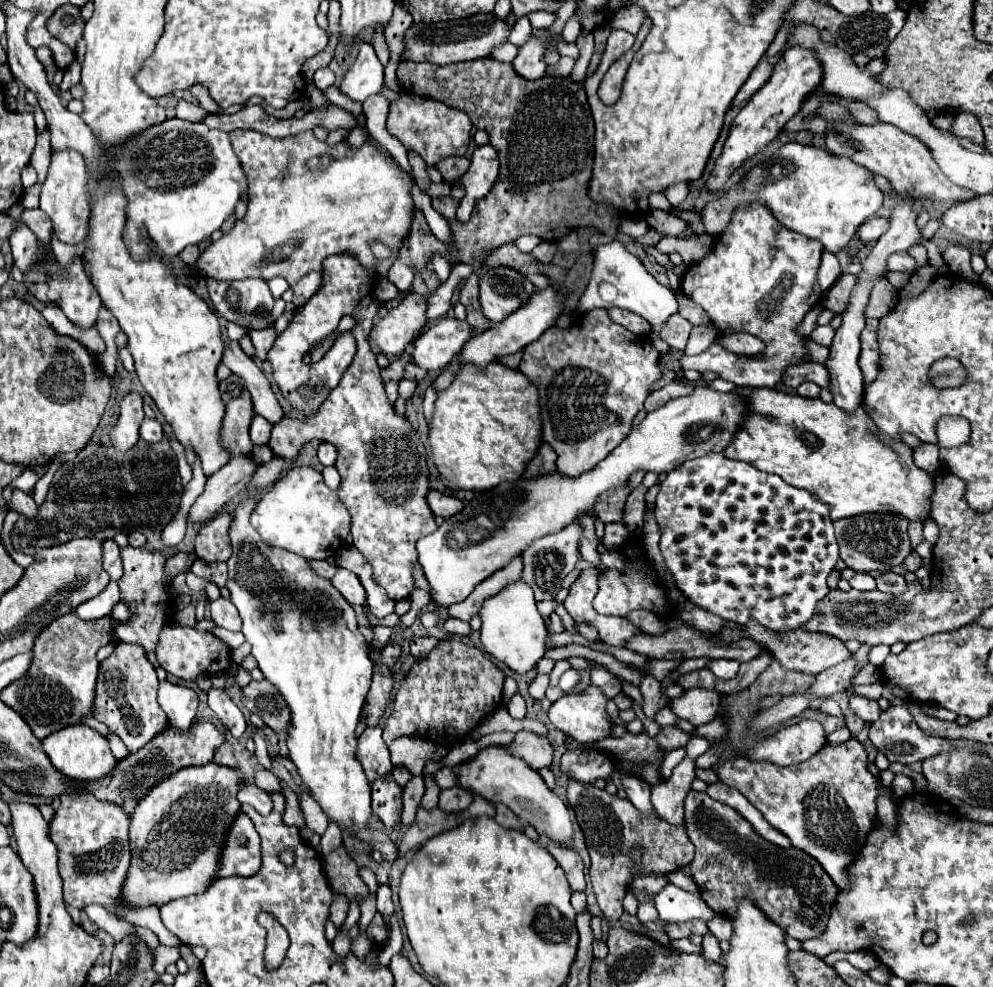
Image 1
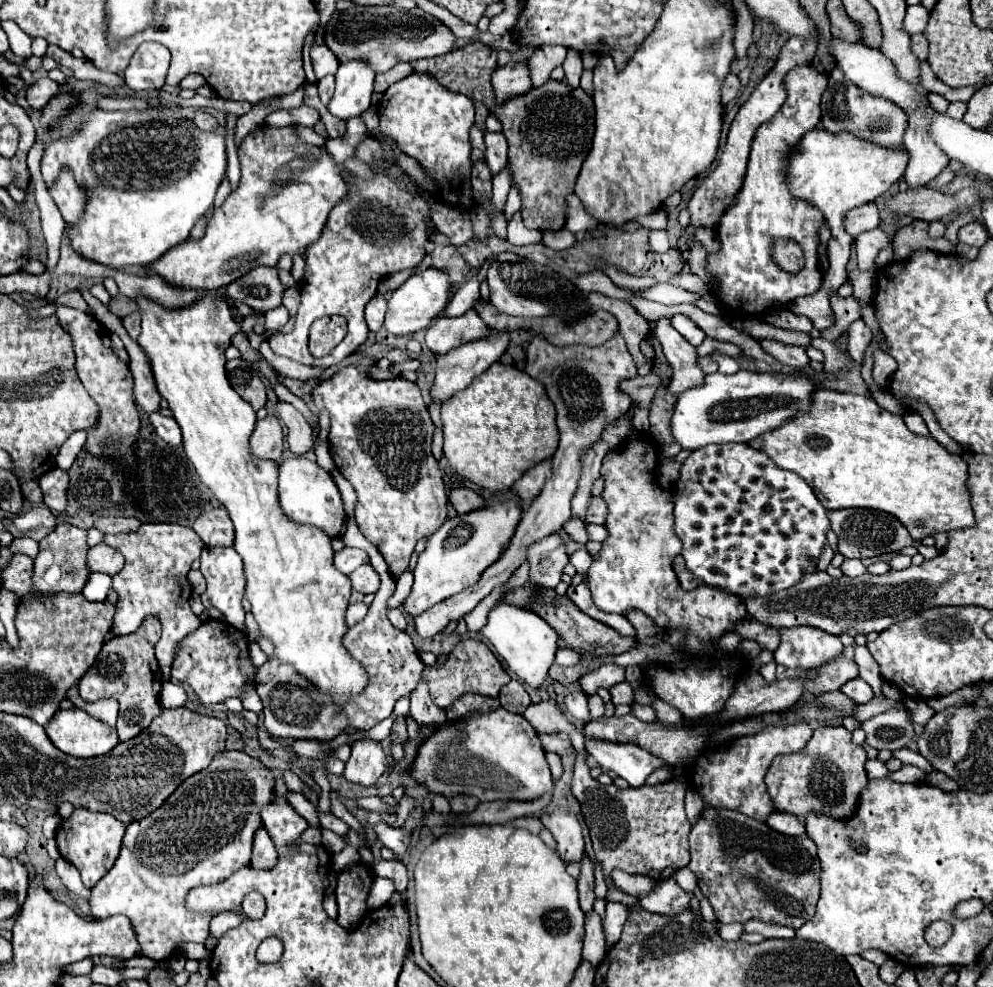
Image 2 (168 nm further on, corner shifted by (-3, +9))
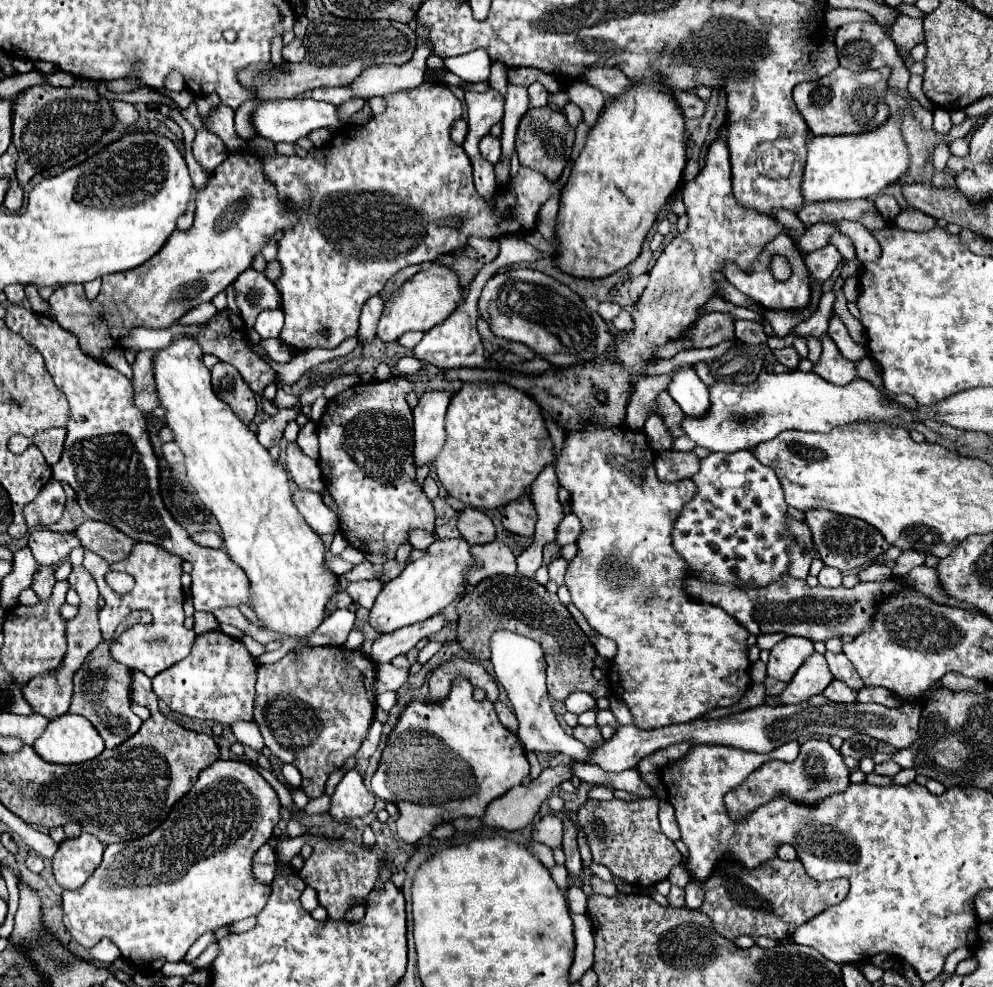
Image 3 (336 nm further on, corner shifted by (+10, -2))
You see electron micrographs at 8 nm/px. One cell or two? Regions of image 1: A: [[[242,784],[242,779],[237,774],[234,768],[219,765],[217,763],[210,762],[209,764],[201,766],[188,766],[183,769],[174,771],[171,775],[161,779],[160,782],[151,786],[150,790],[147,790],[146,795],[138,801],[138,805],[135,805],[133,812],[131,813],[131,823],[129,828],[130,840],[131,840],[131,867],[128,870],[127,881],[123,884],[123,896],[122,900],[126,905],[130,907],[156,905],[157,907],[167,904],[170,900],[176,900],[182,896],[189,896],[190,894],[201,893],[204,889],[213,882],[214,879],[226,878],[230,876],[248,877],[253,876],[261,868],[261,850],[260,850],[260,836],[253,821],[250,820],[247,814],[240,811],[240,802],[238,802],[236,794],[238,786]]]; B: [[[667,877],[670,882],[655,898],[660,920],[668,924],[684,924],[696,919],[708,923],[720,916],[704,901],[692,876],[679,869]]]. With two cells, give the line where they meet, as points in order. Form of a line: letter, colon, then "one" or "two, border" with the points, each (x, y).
A: two, border (240, 811), (225, 830), (224, 842), (219, 850), (214, 873), (215, 878)
B: two, border (669, 883), (671, 882), (688, 891), (698, 891)

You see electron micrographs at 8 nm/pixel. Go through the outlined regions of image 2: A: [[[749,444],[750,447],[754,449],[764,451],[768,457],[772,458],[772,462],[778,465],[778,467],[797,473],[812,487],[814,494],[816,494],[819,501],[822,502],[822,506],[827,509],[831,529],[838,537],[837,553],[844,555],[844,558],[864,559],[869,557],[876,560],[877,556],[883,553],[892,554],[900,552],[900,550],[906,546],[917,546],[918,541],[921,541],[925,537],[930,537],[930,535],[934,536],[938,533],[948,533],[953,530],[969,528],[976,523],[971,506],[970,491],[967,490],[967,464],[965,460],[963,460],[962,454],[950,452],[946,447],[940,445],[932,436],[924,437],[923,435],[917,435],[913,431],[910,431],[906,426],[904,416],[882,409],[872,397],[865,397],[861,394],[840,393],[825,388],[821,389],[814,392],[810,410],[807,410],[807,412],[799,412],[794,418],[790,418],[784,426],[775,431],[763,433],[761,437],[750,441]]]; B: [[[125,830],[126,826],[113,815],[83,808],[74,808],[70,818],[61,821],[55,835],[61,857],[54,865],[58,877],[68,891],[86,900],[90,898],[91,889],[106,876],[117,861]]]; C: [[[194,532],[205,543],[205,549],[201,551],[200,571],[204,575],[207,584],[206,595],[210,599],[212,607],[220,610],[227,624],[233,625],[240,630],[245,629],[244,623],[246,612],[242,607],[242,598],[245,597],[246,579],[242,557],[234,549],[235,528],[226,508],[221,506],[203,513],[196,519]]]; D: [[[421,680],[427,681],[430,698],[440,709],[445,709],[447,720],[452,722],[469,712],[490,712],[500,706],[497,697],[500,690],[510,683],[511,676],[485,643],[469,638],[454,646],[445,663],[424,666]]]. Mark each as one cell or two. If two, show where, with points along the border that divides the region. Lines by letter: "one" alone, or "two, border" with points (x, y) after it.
A: two, border (827, 510), (846, 507), (869, 507), (884, 510), (895, 516), (917, 541)
B: two, border (61, 856), (79, 872), (80, 880), (90, 890)
C: two, border (205, 546), (219, 546), (232, 546)
D: two, border (496, 698), (478, 692), (466, 692), (456, 698), (445, 709)

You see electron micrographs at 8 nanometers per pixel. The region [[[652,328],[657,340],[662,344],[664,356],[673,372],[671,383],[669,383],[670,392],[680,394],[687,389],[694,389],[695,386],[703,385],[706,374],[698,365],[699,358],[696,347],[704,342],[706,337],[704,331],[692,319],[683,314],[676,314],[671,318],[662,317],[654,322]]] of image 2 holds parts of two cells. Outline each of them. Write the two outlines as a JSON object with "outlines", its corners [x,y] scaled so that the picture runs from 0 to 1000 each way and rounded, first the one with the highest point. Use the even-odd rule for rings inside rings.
{"outlines":[[[[681,318],[675,322],[675,325],[679,333],[699,352],[703,352],[709,347],[711,341],[709,335],[697,323],[694,323],[692,319]]],[[[667,321],[657,329],[658,337],[667,349],[669,361],[677,374],[674,395],[679,399],[708,390],[711,379],[703,370],[701,352],[676,329],[675,322]]]]}

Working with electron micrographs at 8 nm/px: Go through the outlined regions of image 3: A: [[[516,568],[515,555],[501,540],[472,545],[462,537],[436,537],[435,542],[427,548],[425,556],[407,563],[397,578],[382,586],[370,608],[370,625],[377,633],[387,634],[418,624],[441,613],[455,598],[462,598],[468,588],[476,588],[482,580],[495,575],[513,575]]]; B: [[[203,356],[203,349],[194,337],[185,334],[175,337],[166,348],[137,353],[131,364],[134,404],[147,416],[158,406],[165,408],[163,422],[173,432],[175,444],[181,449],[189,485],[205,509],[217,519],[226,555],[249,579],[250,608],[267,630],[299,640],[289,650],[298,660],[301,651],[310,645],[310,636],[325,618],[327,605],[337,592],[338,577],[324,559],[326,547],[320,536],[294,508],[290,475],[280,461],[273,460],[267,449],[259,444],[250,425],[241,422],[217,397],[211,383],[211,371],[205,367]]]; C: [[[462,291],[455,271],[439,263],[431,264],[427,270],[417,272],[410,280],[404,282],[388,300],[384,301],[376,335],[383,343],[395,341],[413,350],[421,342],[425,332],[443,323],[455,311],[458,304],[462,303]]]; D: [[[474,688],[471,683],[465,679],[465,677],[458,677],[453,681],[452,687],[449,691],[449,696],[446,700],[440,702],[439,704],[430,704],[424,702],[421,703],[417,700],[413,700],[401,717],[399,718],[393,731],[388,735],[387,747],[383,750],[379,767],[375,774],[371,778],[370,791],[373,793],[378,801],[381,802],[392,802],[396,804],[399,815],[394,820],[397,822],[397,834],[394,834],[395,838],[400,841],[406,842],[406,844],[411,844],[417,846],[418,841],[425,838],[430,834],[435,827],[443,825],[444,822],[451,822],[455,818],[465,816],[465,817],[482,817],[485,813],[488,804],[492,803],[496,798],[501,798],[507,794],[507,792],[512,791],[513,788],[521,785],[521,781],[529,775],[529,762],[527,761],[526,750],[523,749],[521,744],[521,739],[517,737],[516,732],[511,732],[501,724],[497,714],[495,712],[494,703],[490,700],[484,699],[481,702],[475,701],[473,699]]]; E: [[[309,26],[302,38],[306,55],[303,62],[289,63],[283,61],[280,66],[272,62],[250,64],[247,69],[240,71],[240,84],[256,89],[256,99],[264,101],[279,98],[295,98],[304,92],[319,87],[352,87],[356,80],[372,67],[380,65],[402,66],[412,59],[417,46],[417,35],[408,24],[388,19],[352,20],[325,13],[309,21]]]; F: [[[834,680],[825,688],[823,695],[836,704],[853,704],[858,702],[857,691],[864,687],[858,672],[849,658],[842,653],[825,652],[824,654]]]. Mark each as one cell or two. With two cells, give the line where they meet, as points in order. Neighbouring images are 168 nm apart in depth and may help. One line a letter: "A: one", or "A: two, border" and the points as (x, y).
A: two, border (472, 545), (471, 552), (475, 559), (475, 565), (467, 573), (467, 588)
B: two, border (154, 351), (151, 369), (153, 386), (160, 405)
C: two, border (424, 333), (421, 330), (411, 329), (403, 333), (396, 341)
D: one
E: one
F: two, border (834, 679), (844, 681), (856, 692)

